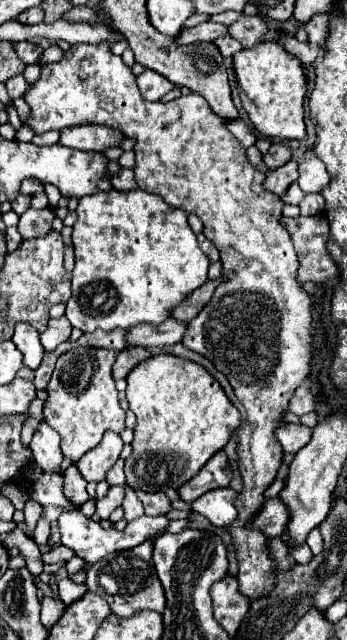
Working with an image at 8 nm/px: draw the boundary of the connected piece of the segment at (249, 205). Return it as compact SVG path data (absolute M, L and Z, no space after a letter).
M109 42L71 46L59 62L41 66L39 80L29 86L23 98L31 108L25 124L35 134L61 130L65 126L103 124L121 130L127 138L135 138L135 178L139 182L139 188L159 194L173 208L199 216L205 236L209 236L209 240L217 244L221 252L223 276L229 280L225 280L215 290L211 302L191 320L189 330L183 338L183 346L209 358L213 366L227 376L235 396L247 410L247 424L237 430L239 462L245 490L237 498L237 504L241 504L241 514L237 522L229 526L229 534L233 536L235 554L239 560L239 590L249 598L257 598L257 594L265 594L265 590L269 588L269 574L273 574L275 564L267 554L267 538L263 534L257 534L257 530L245 530L245 522L261 508L261 502L265 500L263 492L275 480L281 466L283 450L275 438L275 428L281 424L281 414L287 410L287 402L293 396L293 390L309 374L313 332L313 302L311 296L303 292L301 284L295 280L299 260L289 234L281 226L283 202L263 188L265 174L257 172L249 164L245 148L225 130L223 120L211 110L205 98L197 93L190 93L167 104L147 102L139 94L131 68L125 66L121 56L115 56L111 52Z

